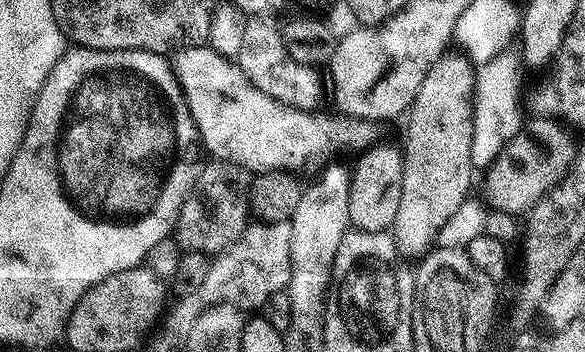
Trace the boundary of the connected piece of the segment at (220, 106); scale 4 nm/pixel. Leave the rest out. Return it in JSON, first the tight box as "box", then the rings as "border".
{"box":[173,47,376,175],"border":[[[209,47],[181,49],[173,57],[173,73],[183,88],[183,97],[187,100],[187,109],[191,112],[191,121],[203,140],[203,145],[212,153],[216,162],[227,162],[246,169],[248,174],[272,173],[282,169],[284,173],[303,175],[303,172],[315,175],[324,168],[323,164],[338,149],[362,151],[376,144],[376,122],[357,117],[334,115],[335,117],[314,117],[314,112],[296,109],[275,101],[260,89],[254,89],[240,72],[238,64],[232,63]]]}

